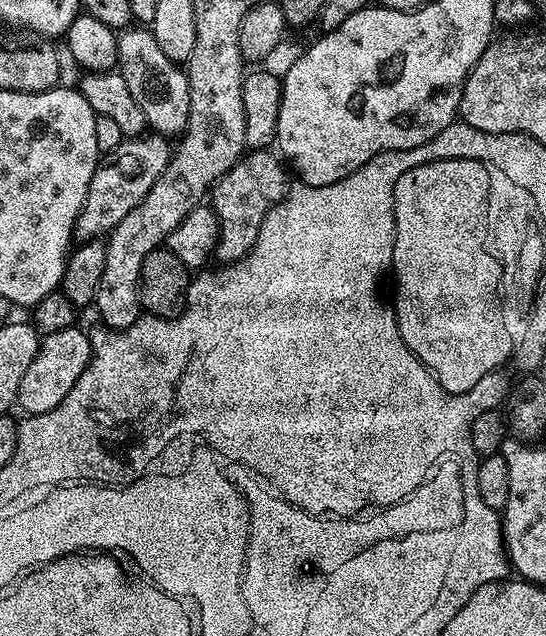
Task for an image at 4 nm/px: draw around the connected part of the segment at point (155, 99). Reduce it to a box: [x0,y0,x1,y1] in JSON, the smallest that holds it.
[117,27,190,139]

